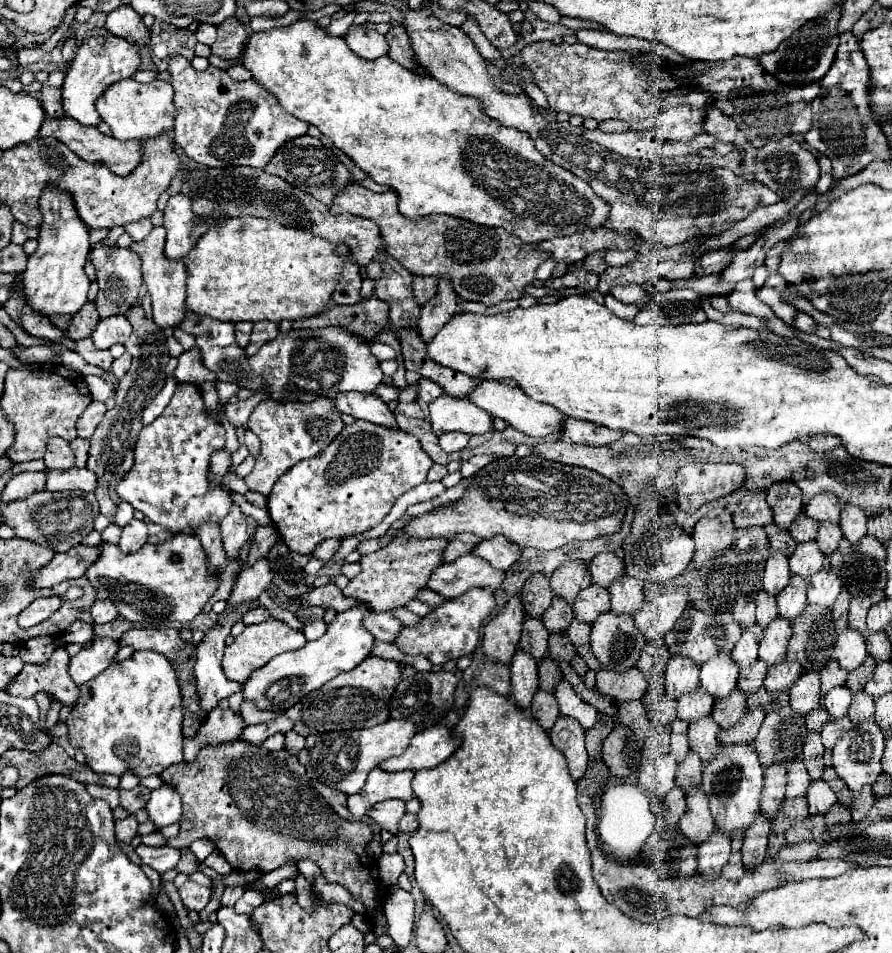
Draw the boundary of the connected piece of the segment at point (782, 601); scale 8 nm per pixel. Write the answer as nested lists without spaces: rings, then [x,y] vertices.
[[[790,577],[790,583],[776,595],[778,613],[794,621],[806,605],[806,581],[802,577]]]

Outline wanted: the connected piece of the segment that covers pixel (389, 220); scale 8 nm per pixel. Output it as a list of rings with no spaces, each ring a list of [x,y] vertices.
[[[348,183],[330,203],[330,213],[352,213],[370,219],[380,229],[380,239],[388,255],[392,255],[412,275],[448,275],[462,299],[480,301],[484,305],[498,305],[504,299],[520,299],[522,289],[532,283],[534,271],[550,253],[538,251],[530,243],[522,243],[506,229],[480,227],[464,219],[448,215],[428,215],[410,219],[398,211],[396,191],[374,193],[364,185]]]

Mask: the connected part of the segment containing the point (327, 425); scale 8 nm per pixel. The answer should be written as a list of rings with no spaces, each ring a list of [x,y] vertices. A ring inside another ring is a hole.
[[[320,397],[312,403],[274,403],[274,401],[262,401],[254,413],[250,415],[248,429],[254,431],[262,443],[260,453],[256,455],[254,471],[246,477],[246,483],[250,491],[258,491],[264,495],[270,495],[274,481],[284,475],[292,465],[296,465],[300,459],[316,457],[320,451],[326,449],[328,443],[334,441],[334,437],[344,429],[344,421],[340,411],[336,409],[334,399]]]

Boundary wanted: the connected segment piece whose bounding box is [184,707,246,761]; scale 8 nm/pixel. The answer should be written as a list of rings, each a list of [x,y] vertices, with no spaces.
[[[214,709],[204,717],[200,723],[196,735],[184,737],[184,761],[196,759],[198,751],[206,745],[216,745],[216,743],[226,743],[232,741],[240,735],[240,729],[244,729],[246,723],[242,721],[240,715],[234,715],[230,709]]]

